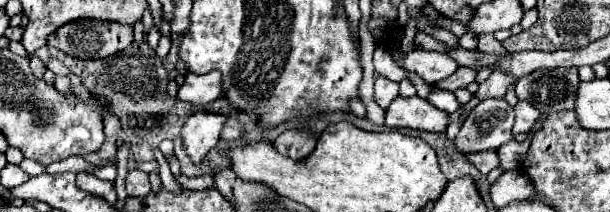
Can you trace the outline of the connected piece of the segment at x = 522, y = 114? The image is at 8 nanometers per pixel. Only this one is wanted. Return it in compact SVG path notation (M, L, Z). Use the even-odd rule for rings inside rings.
M519 102L515 106L515 126L513 126L513 134L521 134L521 132L529 132L535 122L541 118L541 112L537 108L533 108L529 102Z

